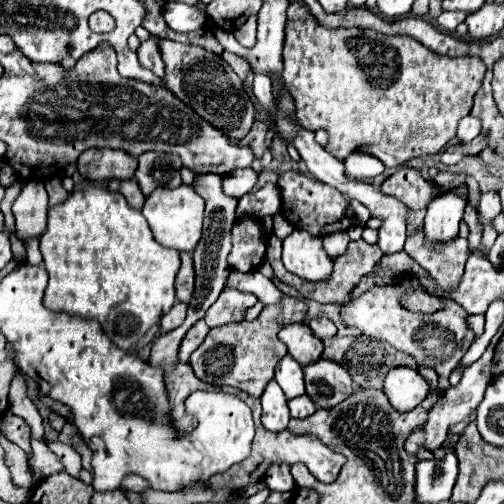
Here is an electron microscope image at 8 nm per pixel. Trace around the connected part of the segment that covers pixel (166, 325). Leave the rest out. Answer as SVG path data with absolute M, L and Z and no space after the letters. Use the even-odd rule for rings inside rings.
M176 302L172 306L172 310L162 316L162 320L160 320L160 332L170 332L170 330L178 328L184 318L186 318L186 304Z

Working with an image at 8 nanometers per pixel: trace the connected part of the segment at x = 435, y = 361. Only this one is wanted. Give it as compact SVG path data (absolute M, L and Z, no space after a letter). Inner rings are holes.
M404 276L398 286L386 286L386 288L374 286L356 300L352 300L350 304L346 304L346 308L340 308L340 314L348 326L358 328L362 334L374 340L388 342L396 350L414 356L418 364L436 370L438 390L444 392L448 388L450 372L458 366L458 360L462 360L466 348L470 348L470 344L474 342L474 332L468 326L468 312L464 312L464 308L454 304L452 300L444 300L446 308L434 314L416 314L402 308L400 306L402 294L412 292L412 286L416 284L418 282L414 280L414 276Z

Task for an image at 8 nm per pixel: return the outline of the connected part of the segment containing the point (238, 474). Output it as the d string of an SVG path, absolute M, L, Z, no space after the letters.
M238 392L242 394L242 400L250 406L253 411L253 418L255 423L255 436L254 442L252 442L252 452L246 460L234 464L234 468L230 468L228 472L222 472L218 476L212 476L210 478L210 484L204 484L204 488L212 488L212 490L218 490L222 486L230 486L232 492L238 492L242 490L244 486L248 486L250 482L258 482L264 478L266 470L270 464L274 462L288 462L288 464L296 464L296 462L302 462L308 466L308 470L324 484L330 484L338 478L344 462L346 462L346 456L336 452L336 450L330 450L328 446L324 446L316 436L296 436L292 434L290 430L284 430L284 432L278 432L278 434L272 434L272 432L266 432L262 428L261 415L262 407L260 398L252 398L252 396L246 396L246 392Z

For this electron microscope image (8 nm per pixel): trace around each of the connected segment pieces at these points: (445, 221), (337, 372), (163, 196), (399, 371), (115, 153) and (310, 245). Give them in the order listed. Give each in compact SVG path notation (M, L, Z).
M450 190L430 202L424 218L424 234L428 240L454 240L458 236L458 224L464 214L464 196Z
M324 358L304 366L304 382L306 394L318 408L334 408L354 392L350 374L342 366Z
M192 186L178 188L158 188L154 190L142 208L144 218L150 224L150 230L158 244L164 248L174 248L178 252L192 252L202 236L202 218L204 218L204 200L194 192Z
M398 366L388 372L384 380L384 392L398 412L416 408L430 392L430 384L412 368Z
M94 148L86 150L78 158L78 172L88 180L126 180L136 172L138 160L122 150Z
M294 230L284 240L282 262L288 272L308 280L324 282L332 274L332 258L326 254L320 236L312 236L306 230Z

